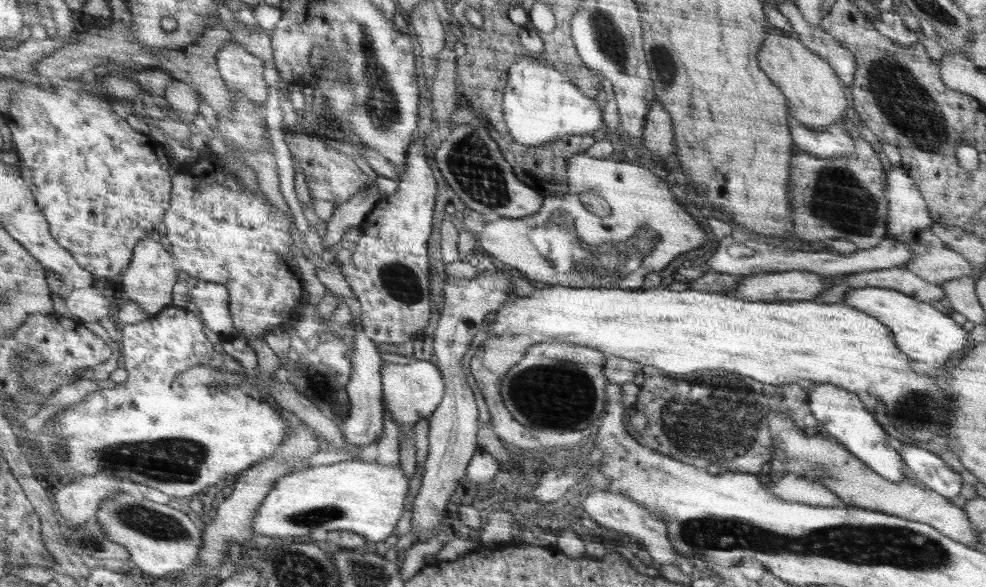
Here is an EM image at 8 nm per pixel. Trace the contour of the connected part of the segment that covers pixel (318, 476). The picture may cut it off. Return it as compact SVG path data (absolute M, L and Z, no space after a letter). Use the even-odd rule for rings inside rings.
M341 461L330 466L294 470L280 479L264 499L251 524L257 535L312 538L317 529L329 532L342 530L364 536L379 545L394 532L402 514L408 478L400 467L362 461Z

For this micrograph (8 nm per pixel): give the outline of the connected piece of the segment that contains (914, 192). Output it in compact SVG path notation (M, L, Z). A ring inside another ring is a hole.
M901 166L887 171L887 187L884 190L890 205L887 215L887 233L892 237L930 228L934 222L918 185Z

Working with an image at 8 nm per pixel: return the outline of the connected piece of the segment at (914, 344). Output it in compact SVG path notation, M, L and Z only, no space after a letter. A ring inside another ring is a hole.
M855 287L844 294L844 303L875 316L880 323L891 328L900 351L912 357L912 360L944 368L952 361L952 356L958 356L956 352L962 352L968 346L966 330L954 322L950 315L938 312L930 303L908 296L907 293L886 288Z

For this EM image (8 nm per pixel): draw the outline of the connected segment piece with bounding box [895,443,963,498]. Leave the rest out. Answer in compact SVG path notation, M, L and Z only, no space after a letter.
M895 443L910 474L927 488L946 498L961 496L962 476L936 453L923 450L922 445Z

